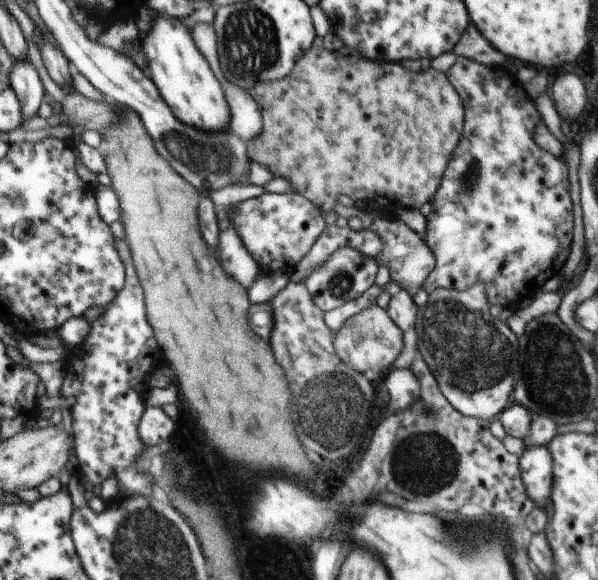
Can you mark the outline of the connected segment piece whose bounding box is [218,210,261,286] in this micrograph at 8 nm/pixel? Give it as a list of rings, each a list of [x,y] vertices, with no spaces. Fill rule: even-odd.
[[[231,210],[218,212],[218,226],[220,226],[220,242],[218,242],[218,254],[224,270],[242,286],[250,286],[254,278],[258,278],[261,268],[250,256],[250,252],[244,246],[238,232],[234,230],[230,216]]]

